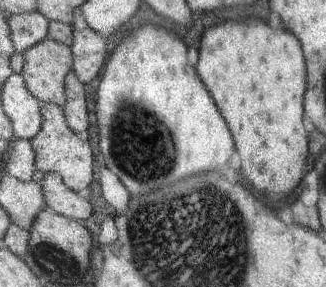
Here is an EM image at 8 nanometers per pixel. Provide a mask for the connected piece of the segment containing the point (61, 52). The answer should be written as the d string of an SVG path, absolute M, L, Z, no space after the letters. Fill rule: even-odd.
M48 37L25 53L25 75L30 91L43 105L50 102L65 107L69 100L69 73L75 69L73 47Z

